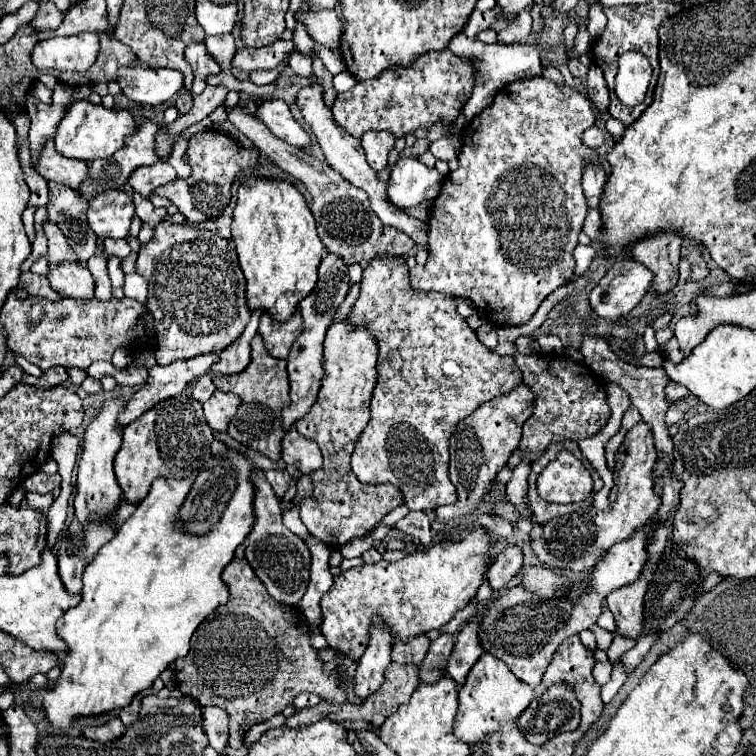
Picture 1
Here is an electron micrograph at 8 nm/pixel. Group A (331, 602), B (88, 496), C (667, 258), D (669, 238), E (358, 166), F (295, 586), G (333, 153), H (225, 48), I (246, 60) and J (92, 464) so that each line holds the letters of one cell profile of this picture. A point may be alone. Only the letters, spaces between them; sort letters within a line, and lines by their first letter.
A
B J
C D
E G
F
H
I

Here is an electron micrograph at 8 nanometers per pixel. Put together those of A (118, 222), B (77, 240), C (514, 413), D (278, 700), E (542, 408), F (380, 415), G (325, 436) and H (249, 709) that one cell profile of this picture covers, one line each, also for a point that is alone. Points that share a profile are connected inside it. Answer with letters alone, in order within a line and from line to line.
A
B
C
D H
E
F
G

